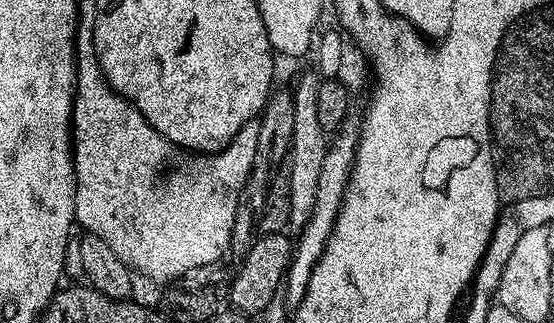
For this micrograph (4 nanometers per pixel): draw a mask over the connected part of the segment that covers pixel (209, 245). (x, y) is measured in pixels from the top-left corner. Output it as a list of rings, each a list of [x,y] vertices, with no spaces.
[[[80,29],[77,34],[77,65],[75,68],[75,108],[71,111],[71,125],[73,127],[73,153],[75,156],[75,220],[82,229],[89,234],[101,236],[109,244],[109,248],[113,248],[113,252],[117,252],[117,256],[121,256],[121,260],[125,265],[130,266],[132,271],[144,274],[147,278],[152,278],[155,282],[171,282],[182,279],[185,272],[189,272],[193,268],[201,268],[205,264],[213,264],[222,259],[222,254],[228,253],[231,244],[231,233],[233,232],[233,220],[237,212],[237,204],[239,203],[239,191],[243,189],[247,182],[247,177],[251,171],[253,164],[253,156],[257,152],[257,132],[259,131],[258,121],[245,124],[245,128],[241,128],[241,132],[237,132],[237,136],[227,145],[226,150],[220,150],[214,156],[203,156],[198,160],[199,163],[186,174],[183,170],[175,170],[172,174],[167,174],[162,178],[159,175],[159,169],[167,162],[167,153],[173,150],[173,147],[166,138],[162,138],[145,120],[145,116],[141,116],[138,108],[121,95],[108,84],[107,77],[104,76],[103,70],[99,67],[99,59],[95,57],[95,43],[93,34],[90,29]]]

